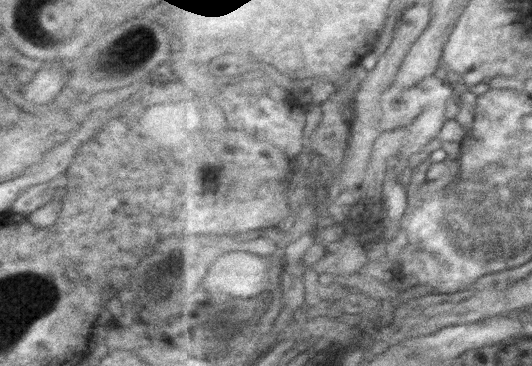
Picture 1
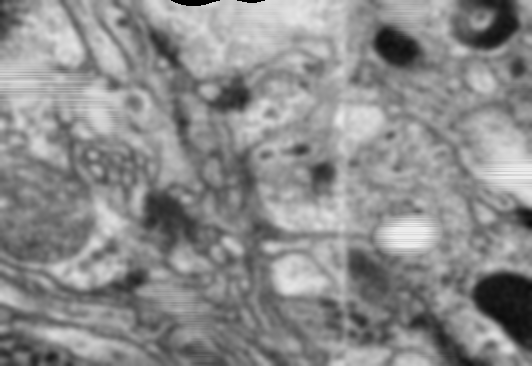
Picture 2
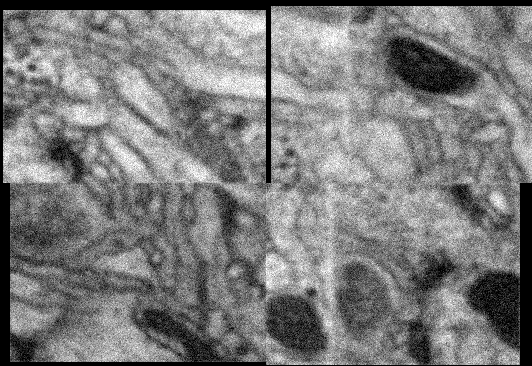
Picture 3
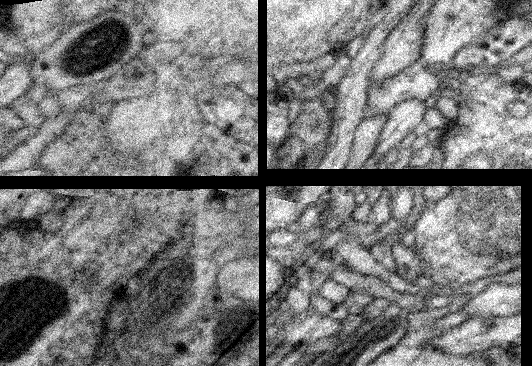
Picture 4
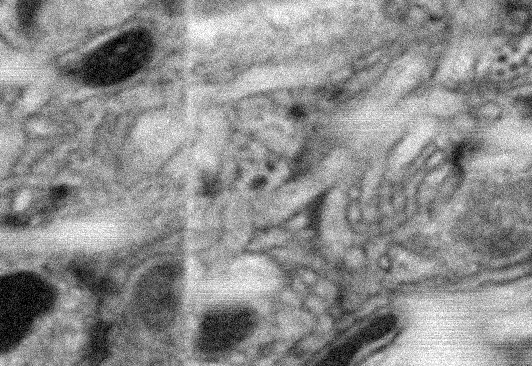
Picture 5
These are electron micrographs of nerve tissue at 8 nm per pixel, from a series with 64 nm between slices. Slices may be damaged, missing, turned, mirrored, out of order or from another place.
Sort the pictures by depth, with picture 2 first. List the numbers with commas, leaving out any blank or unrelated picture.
2, 1, 4, 5, 3

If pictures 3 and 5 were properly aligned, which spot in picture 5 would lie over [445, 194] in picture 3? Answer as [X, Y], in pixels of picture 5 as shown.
[74, 195]

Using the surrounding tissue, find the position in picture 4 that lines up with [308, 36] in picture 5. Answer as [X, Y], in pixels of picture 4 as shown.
[291, 22]

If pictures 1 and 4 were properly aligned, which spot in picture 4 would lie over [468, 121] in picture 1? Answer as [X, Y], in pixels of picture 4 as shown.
[451, 107]

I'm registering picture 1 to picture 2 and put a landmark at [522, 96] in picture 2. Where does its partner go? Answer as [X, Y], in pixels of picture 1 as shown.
[9, 96]

